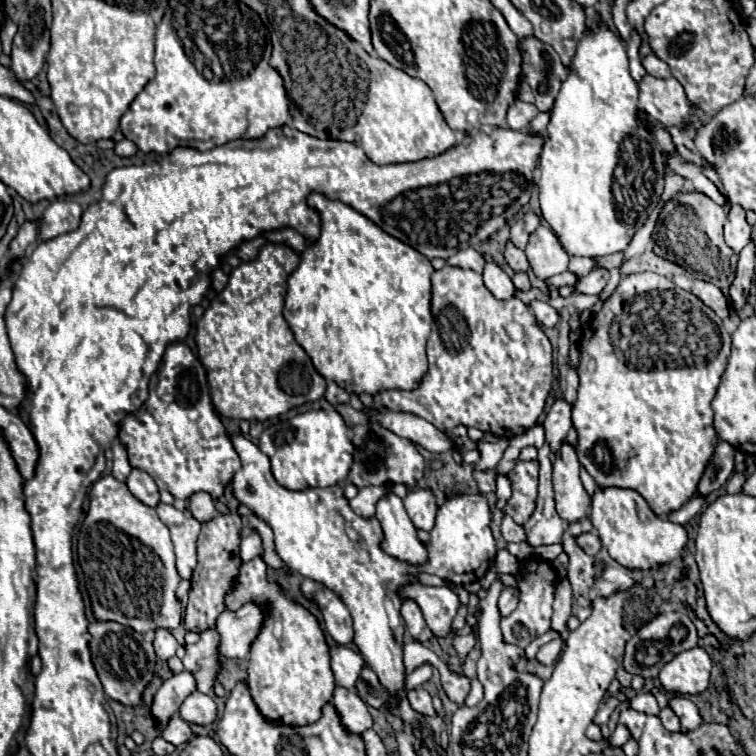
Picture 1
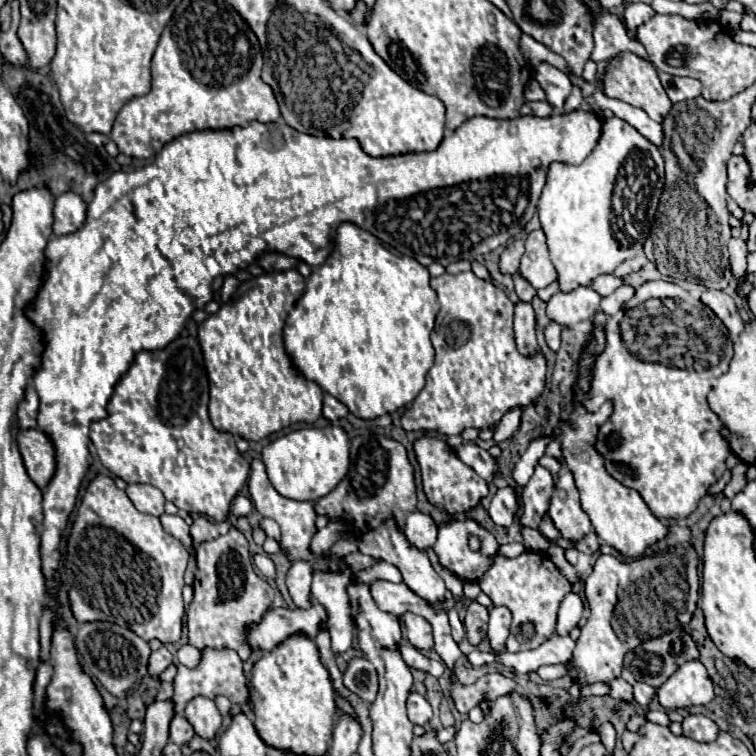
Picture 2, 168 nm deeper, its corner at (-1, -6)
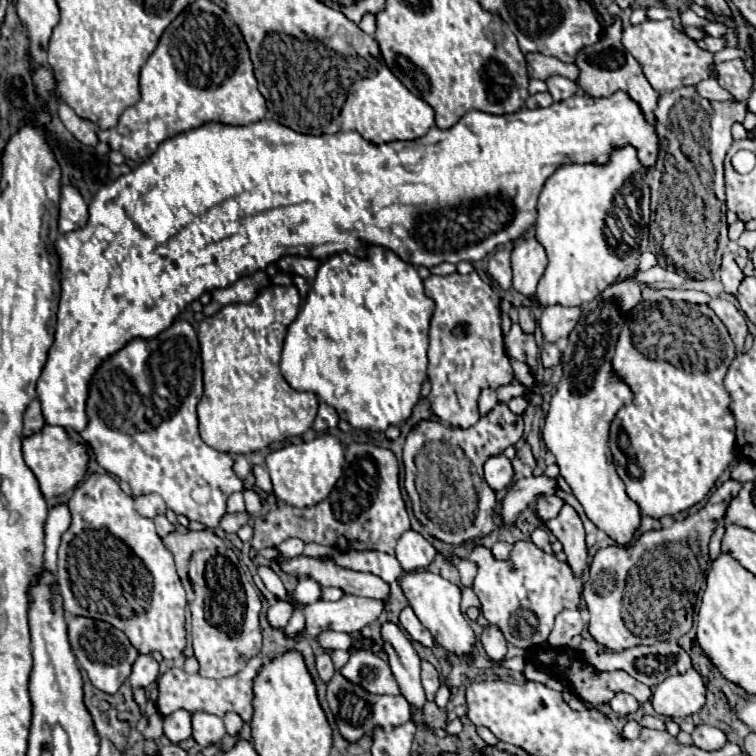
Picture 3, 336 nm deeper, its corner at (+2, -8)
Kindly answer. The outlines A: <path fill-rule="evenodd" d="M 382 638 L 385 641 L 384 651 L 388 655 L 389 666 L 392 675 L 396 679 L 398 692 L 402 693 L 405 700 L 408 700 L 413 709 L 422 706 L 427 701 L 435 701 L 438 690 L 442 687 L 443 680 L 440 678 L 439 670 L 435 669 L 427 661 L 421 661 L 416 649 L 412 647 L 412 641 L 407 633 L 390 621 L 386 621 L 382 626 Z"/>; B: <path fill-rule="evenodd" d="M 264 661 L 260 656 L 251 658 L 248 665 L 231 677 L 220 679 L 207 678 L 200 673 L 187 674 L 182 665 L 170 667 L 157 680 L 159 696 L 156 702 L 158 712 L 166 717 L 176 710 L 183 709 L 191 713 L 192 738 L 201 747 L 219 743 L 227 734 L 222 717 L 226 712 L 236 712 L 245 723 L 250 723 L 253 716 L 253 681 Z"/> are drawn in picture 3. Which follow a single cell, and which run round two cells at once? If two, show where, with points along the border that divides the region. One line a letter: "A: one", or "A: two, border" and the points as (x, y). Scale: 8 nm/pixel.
A: two, border (421, 661), (420, 681), (427, 700)
B: two, border (191, 713), (196, 710), (208, 711), (221, 717)

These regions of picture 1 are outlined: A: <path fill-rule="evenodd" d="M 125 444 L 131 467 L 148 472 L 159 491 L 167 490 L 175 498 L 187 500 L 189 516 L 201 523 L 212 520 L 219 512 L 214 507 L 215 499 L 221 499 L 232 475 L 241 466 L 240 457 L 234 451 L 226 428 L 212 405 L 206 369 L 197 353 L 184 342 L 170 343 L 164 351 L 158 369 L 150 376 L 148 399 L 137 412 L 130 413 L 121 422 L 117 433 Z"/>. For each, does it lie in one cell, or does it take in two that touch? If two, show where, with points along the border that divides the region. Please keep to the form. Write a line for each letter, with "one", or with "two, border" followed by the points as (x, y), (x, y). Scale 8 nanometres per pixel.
A: two, border (186, 499), (194, 491), (199, 490), (207, 491), (214, 499)

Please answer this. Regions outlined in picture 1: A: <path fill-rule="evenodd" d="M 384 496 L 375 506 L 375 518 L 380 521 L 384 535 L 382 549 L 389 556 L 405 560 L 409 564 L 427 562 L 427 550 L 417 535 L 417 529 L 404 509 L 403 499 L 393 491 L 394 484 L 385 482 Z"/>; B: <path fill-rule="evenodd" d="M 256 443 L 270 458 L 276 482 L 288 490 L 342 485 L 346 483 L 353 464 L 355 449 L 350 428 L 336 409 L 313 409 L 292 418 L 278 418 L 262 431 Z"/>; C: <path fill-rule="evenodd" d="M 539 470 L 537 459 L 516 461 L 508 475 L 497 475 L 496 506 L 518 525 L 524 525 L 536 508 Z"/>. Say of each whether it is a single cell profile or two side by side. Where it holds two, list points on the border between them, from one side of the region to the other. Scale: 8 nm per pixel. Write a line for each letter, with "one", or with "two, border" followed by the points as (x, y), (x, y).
A: one
B: one
C: two, border (507, 475), (506, 477), (510, 485), (510, 496), (503, 510)

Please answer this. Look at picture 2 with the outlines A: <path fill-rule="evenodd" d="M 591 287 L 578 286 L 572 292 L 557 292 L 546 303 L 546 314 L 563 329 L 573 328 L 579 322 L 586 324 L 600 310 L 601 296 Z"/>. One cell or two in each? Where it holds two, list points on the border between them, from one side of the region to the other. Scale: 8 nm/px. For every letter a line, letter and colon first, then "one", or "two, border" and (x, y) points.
A: one

